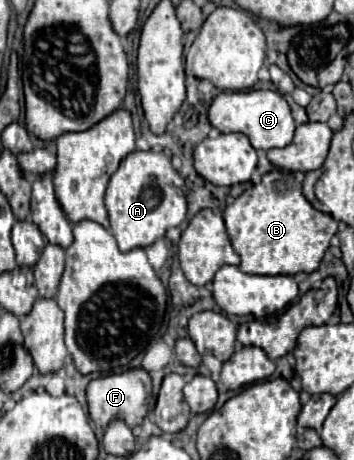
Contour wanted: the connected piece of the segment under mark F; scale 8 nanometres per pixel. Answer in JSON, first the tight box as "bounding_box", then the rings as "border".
{"bounding_box":[87,368,149,428],"border":[[[137,368],[137,370],[123,372],[123,374],[111,374],[111,376],[91,380],[91,384],[87,386],[87,402],[89,402],[91,420],[101,428],[105,428],[113,420],[125,420],[129,428],[139,426],[147,414],[147,404],[145,404],[147,378],[149,374],[143,368]]]}

